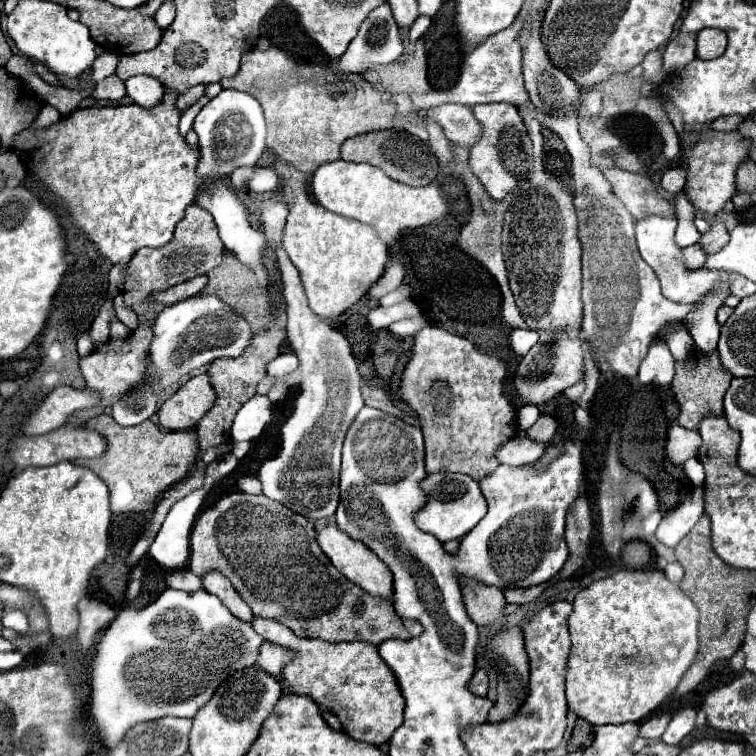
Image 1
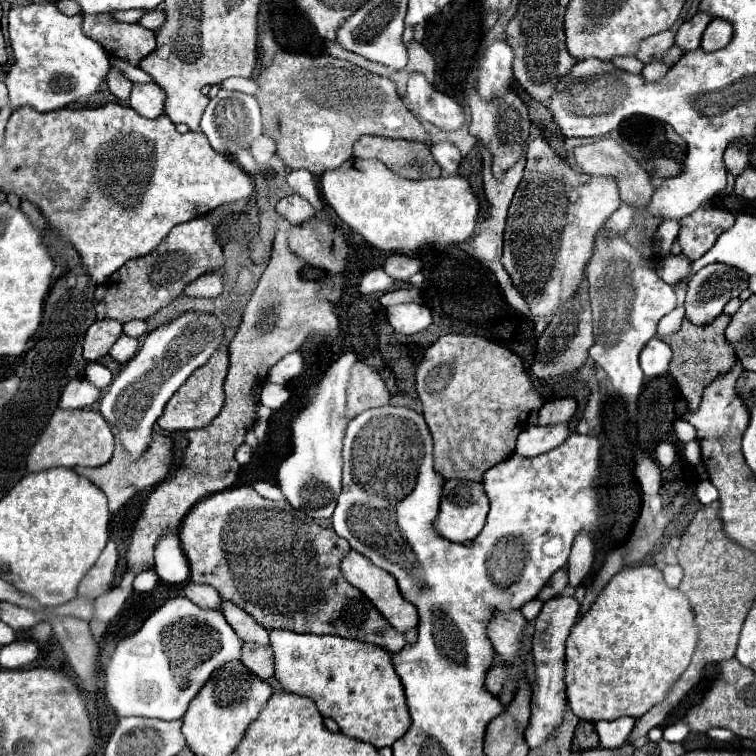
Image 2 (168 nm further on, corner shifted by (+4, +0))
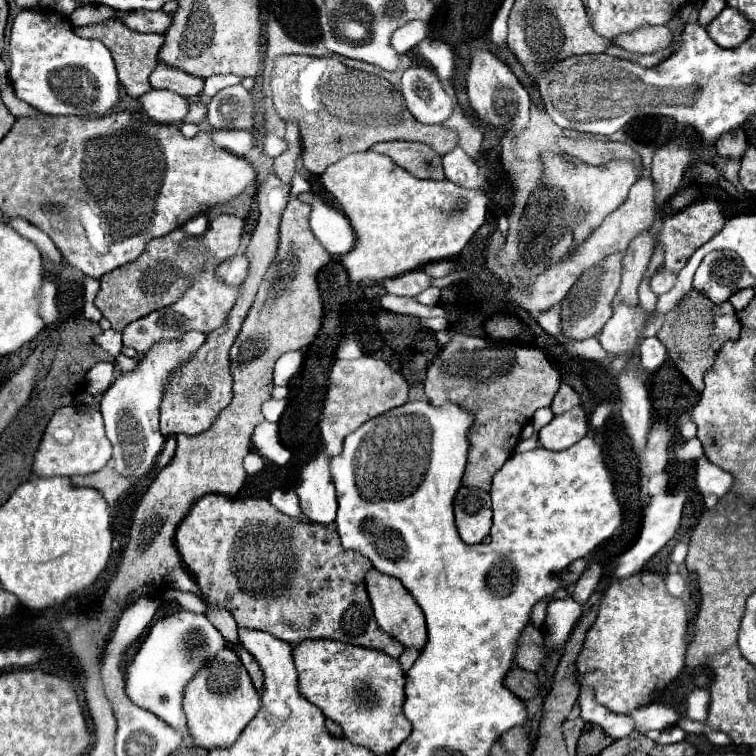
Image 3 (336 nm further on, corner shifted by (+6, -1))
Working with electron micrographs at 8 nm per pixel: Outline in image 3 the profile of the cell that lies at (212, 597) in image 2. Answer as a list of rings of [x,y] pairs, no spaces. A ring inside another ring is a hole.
[[[212,608],[206,614],[208,620],[214,622],[214,626],[222,632],[222,636],[230,642],[230,644],[238,644],[238,624],[232,618],[232,614],[228,614],[228,610],[220,610],[220,608]]]

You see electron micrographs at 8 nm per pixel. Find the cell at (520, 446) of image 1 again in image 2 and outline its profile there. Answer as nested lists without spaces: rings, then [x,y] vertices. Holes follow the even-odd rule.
[[[530,425],[530,427],[526,427],[526,431],[522,431],[518,435],[514,453],[518,453],[520,457],[536,457],[536,455],[546,453],[546,451],[558,447],[560,443],[564,443],[564,439],[570,433],[572,431],[568,425],[554,425],[554,427]]]

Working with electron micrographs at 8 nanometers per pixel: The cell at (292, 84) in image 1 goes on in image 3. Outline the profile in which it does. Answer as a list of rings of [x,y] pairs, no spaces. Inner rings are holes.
[[[280,56],[272,74],[272,98],[282,120],[296,120],[302,136],[304,168],[312,174],[324,174],[328,164],[340,158],[368,150],[376,142],[412,140],[424,142],[440,156],[458,146],[456,130],[446,126],[420,124],[406,108],[402,92],[388,80],[350,70],[336,58]]]

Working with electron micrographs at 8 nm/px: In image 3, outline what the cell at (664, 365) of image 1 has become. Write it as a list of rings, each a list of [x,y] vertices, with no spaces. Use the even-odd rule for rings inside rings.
[[[644,338],[638,346],[640,364],[646,370],[658,370],[666,362],[666,346],[658,338]]]

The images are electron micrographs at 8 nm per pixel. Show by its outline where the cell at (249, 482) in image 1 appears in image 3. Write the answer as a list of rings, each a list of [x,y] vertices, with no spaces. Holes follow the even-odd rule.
[[[274,490],[272,496],[270,496],[270,504],[286,516],[300,518],[302,522],[308,522],[308,518],[304,516],[304,512],[300,508],[300,500],[298,500],[294,490],[286,490],[286,492],[284,490]]]

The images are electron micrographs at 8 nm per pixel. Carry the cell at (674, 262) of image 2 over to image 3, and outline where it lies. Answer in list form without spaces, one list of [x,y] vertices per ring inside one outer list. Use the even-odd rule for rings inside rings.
[[[660,270],[660,272],[656,272],[656,274],[652,276],[650,288],[652,288],[652,292],[654,292],[656,296],[660,296],[660,294],[668,292],[668,290],[674,286],[674,282],[676,282],[676,274],[664,274],[664,270]]]

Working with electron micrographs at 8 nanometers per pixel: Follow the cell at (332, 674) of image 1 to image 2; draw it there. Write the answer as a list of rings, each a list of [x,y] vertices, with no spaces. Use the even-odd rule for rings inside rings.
[[[270,629],[268,635],[274,649],[274,675],[282,689],[310,697],[322,717],[334,719],[344,735],[382,749],[390,747],[408,731],[412,721],[400,677],[392,667],[388,651],[336,635],[300,635],[282,629]]]

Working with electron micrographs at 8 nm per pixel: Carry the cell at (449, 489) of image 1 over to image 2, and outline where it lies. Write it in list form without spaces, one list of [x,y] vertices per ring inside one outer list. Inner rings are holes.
[[[448,479],[442,485],[442,501],[438,517],[434,521],[434,531],[452,543],[468,543],[482,531],[486,515],[488,515],[488,497],[484,493],[482,483]]]

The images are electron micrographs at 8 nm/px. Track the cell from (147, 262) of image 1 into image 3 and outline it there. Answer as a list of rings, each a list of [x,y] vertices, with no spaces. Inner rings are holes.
[[[182,228],[150,240],[146,244],[146,250],[134,262],[124,264],[100,278],[96,308],[102,312],[104,318],[110,320],[114,330],[122,332],[130,322],[174,304],[190,286],[196,270],[200,270],[200,266],[204,264],[204,256],[200,254],[200,250],[202,248],[198,240],[186,236]]]

